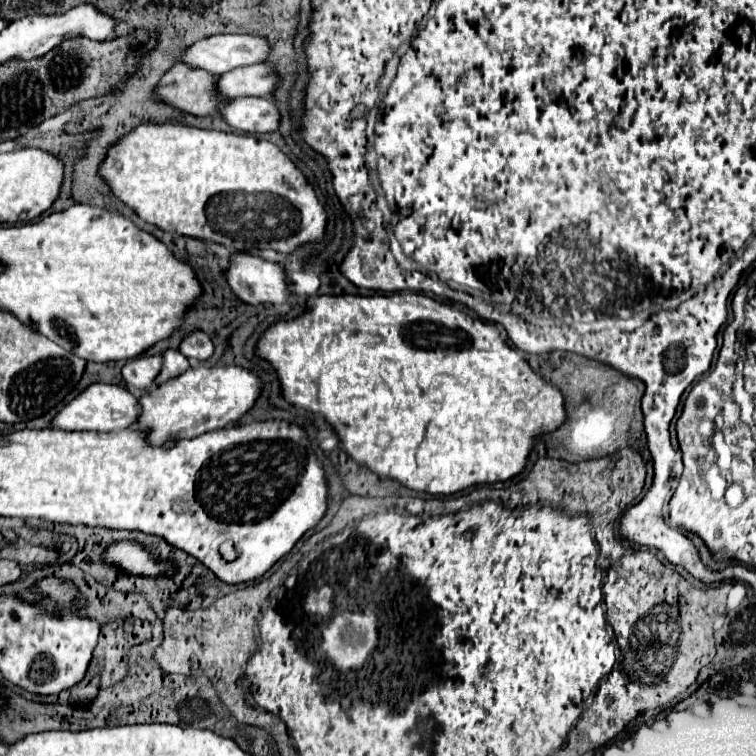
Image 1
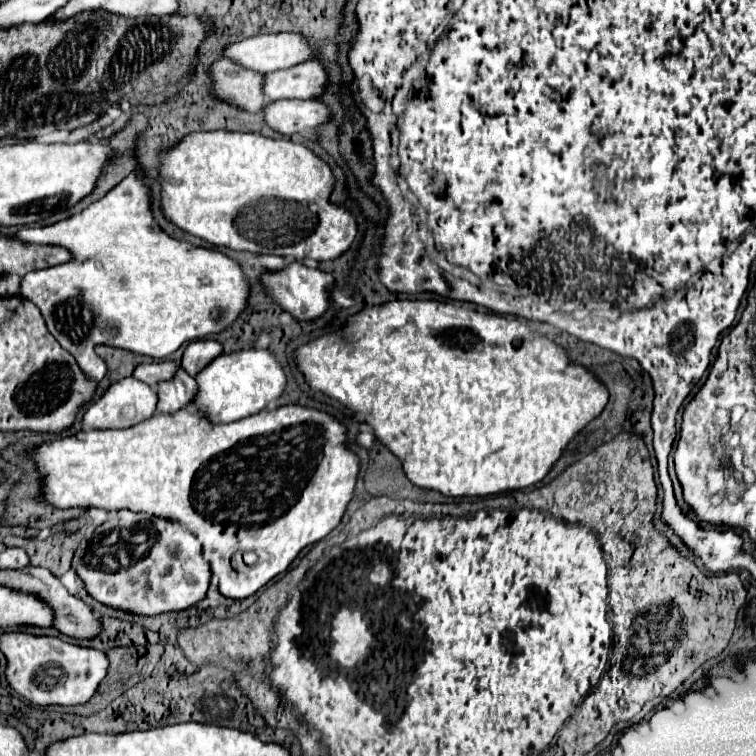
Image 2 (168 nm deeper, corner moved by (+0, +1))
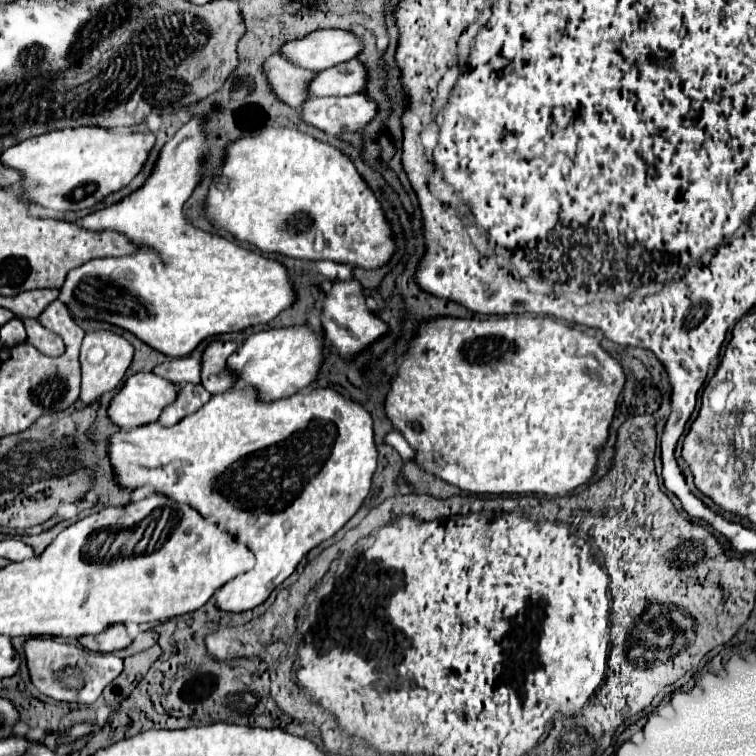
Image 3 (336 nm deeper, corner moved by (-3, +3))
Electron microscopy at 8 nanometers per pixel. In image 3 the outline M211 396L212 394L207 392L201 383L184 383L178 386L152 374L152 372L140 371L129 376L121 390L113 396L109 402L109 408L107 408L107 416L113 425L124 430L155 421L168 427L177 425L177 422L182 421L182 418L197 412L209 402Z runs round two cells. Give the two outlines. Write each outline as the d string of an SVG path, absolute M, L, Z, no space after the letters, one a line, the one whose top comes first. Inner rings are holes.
M140 371L137 374L132 374L109 402L109 408L107 408L109 421L124 430L158 421L161 412L176 397L178 387L175 383L168 382L152 372Z
M184 383L178 387L174 400L161 412L158 422L167 427L177 425L182 418L197 412L207 404L211 396L212 394L207 392L201 383Z

